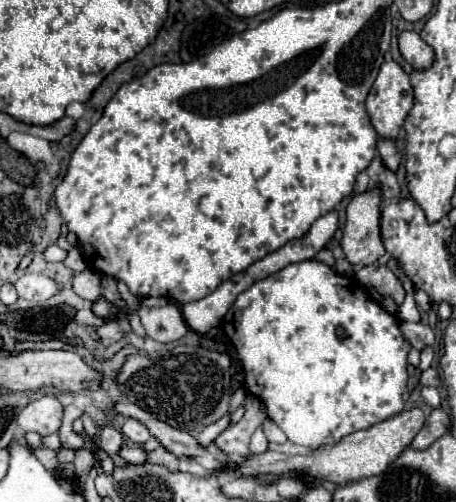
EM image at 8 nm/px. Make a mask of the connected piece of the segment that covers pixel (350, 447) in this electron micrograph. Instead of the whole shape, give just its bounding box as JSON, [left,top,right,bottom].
[213,408,425,484]

